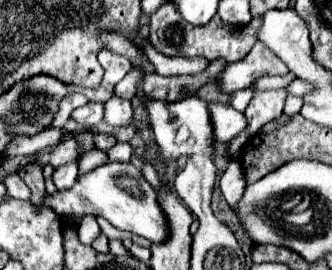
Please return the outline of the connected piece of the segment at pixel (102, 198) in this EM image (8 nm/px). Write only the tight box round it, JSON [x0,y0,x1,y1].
[44,163,170,243]

